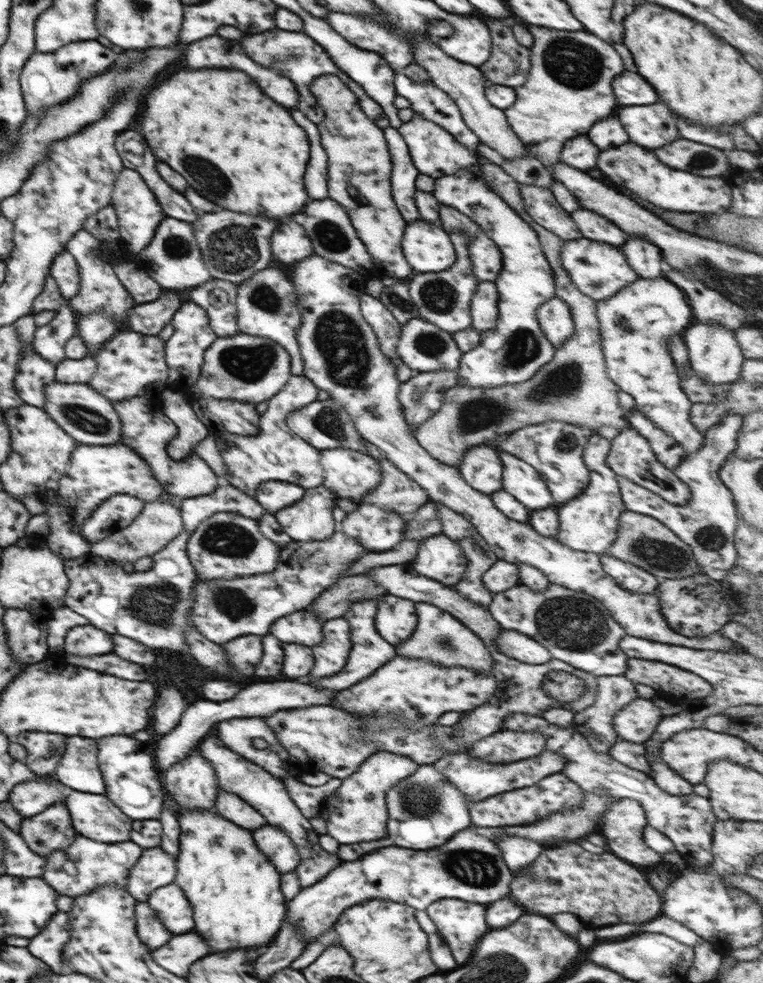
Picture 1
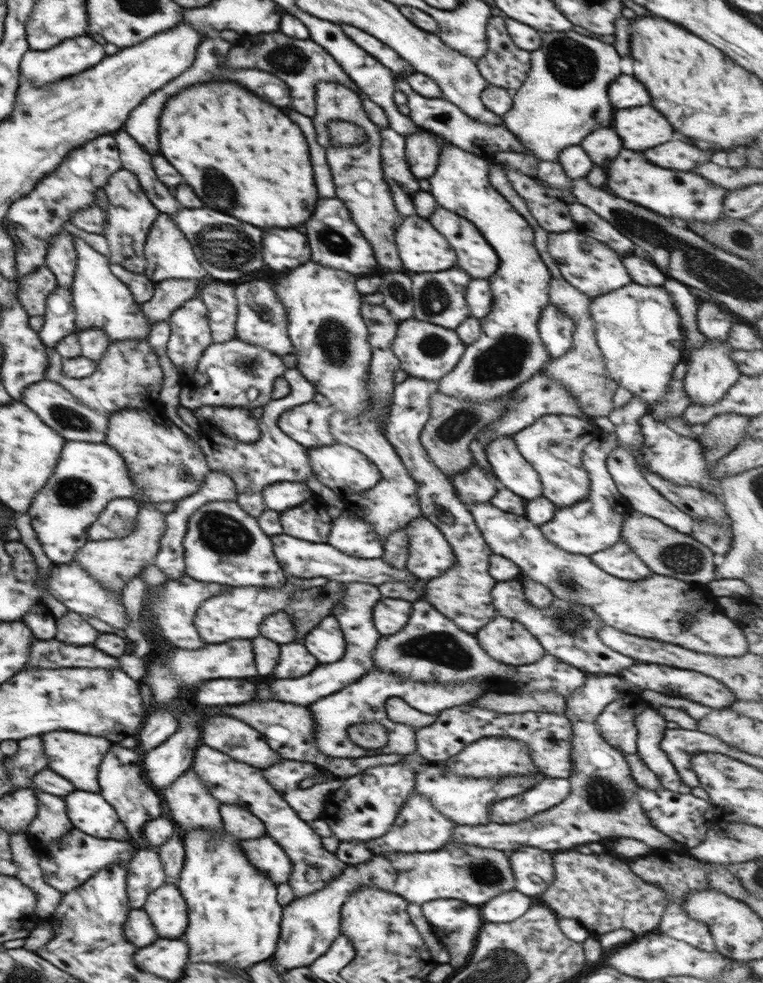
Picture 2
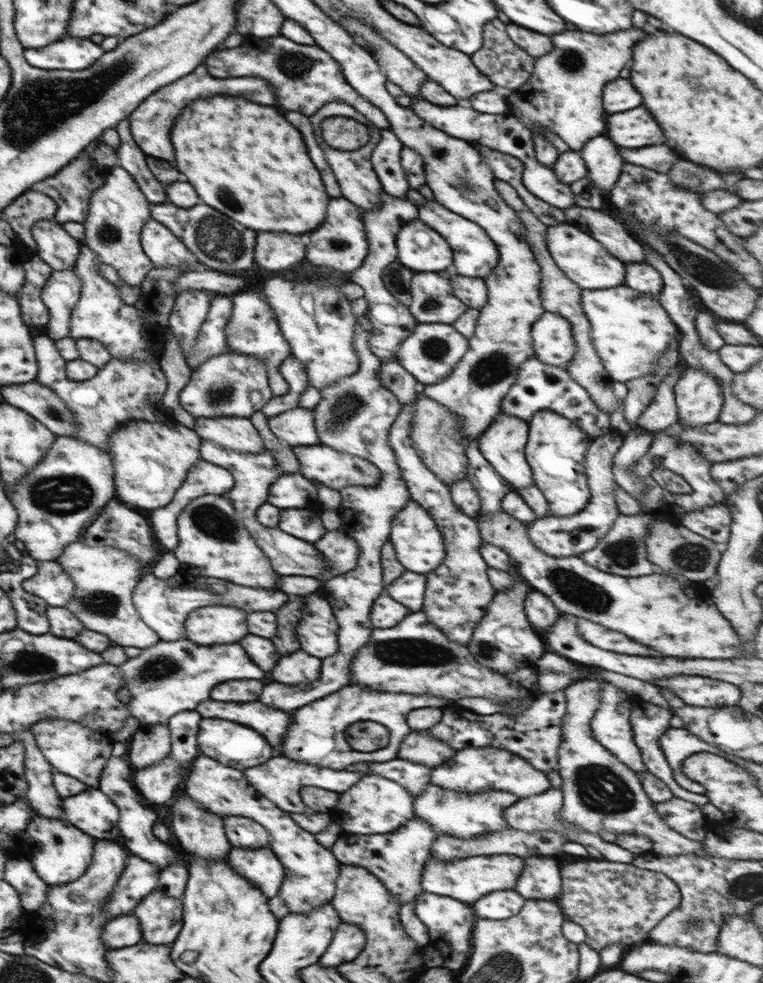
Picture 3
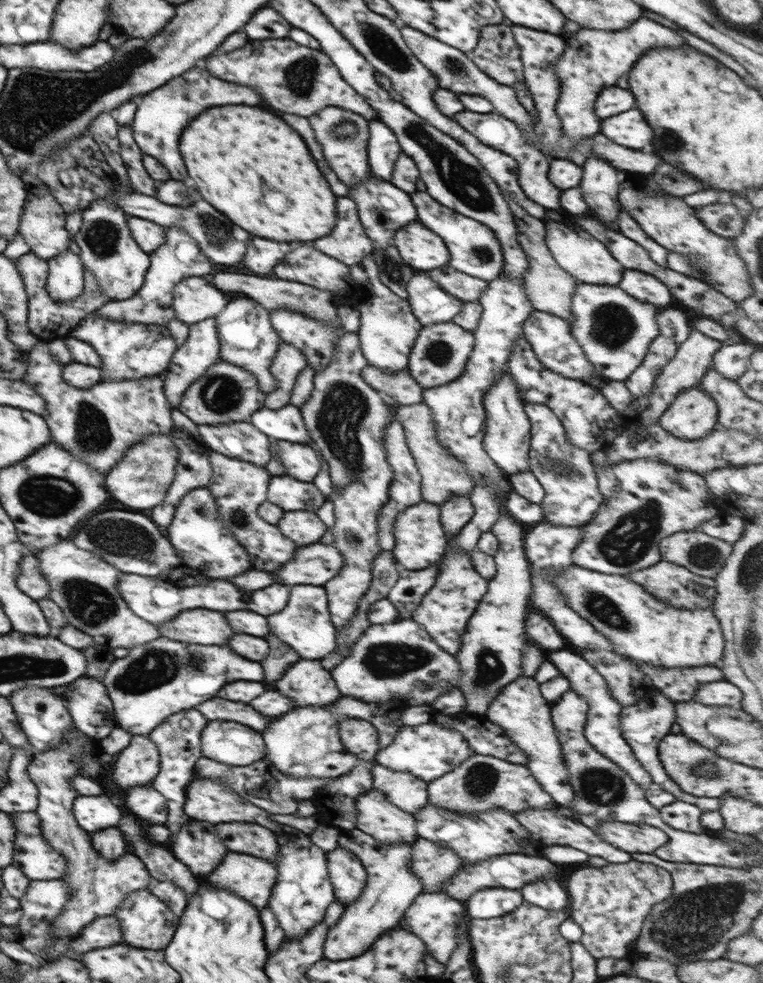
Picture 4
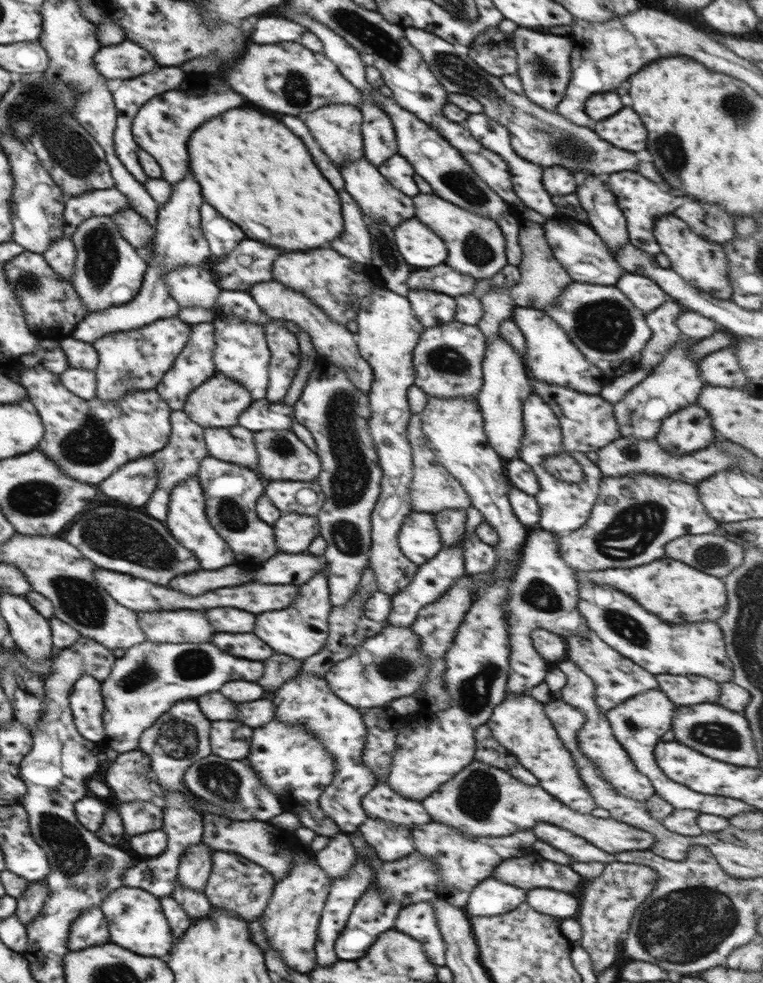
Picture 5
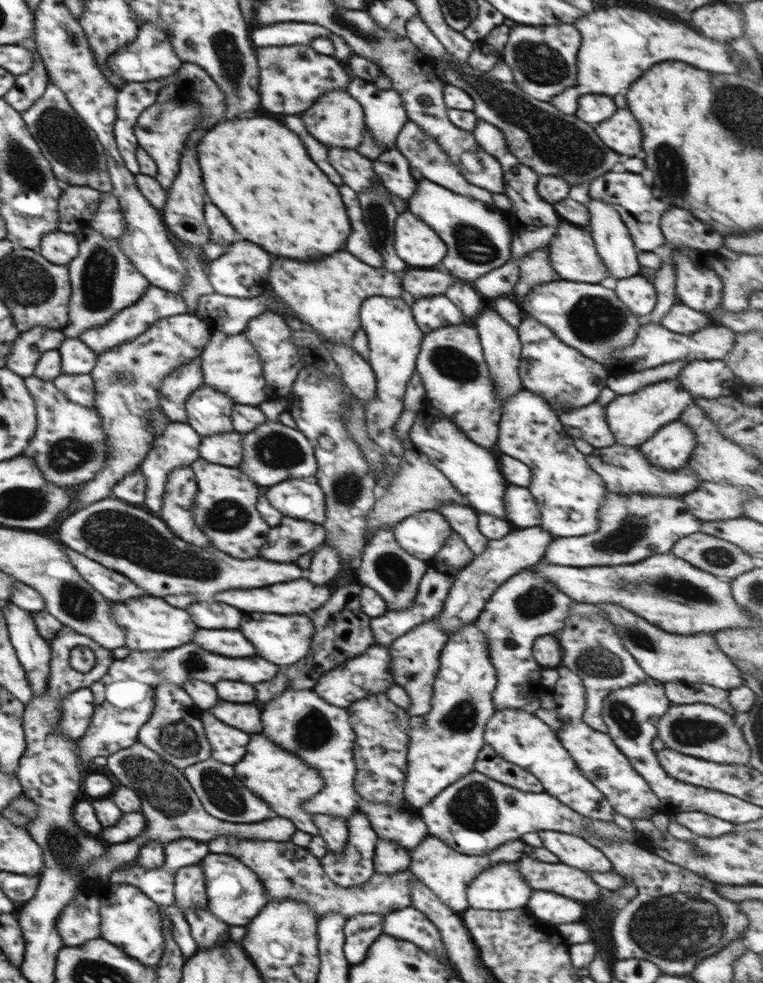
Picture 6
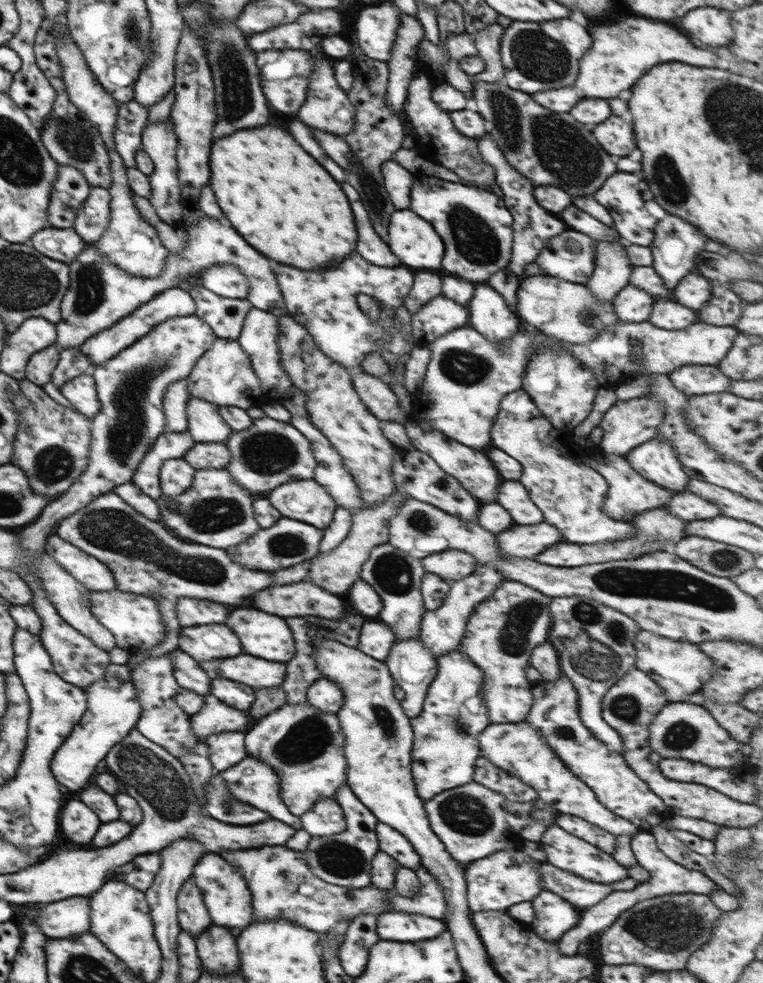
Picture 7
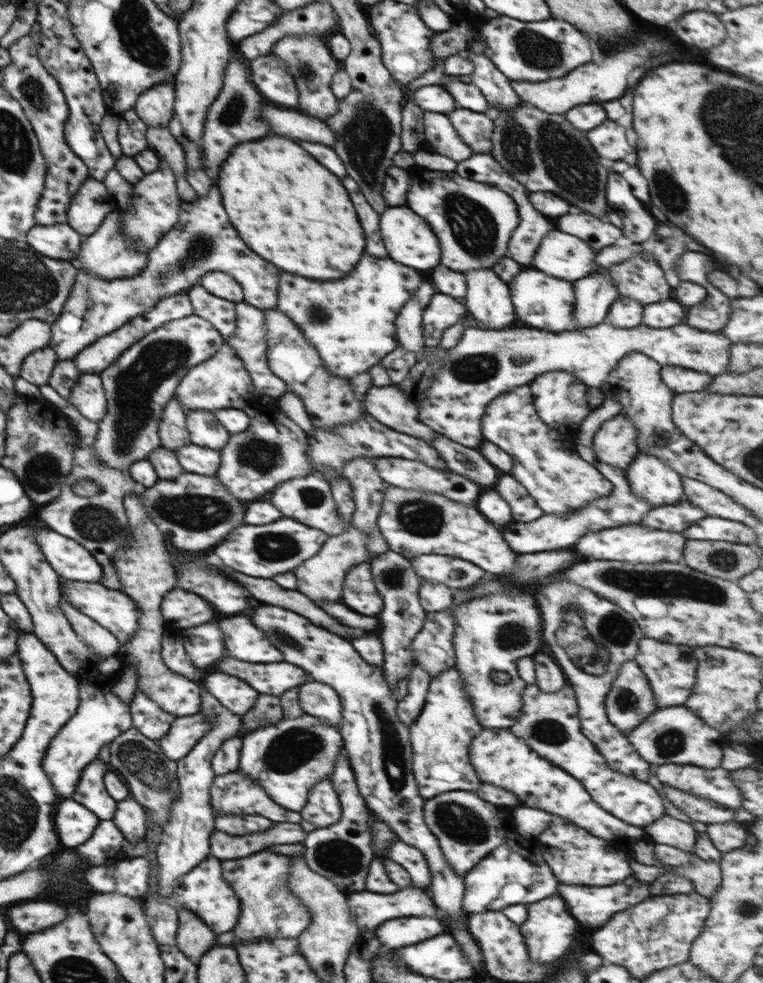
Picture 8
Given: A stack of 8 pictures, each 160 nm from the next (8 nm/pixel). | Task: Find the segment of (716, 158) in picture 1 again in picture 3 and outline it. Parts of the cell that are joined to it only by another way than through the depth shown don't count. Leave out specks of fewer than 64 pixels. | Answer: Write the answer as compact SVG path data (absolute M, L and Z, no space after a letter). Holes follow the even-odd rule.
M650 146L650 148L638 148L638 150L618 148L618 150L624 162L652 168L656 172L668 172L672 164L678 162L678 154L674 154L674 150L670 150L668 146Z

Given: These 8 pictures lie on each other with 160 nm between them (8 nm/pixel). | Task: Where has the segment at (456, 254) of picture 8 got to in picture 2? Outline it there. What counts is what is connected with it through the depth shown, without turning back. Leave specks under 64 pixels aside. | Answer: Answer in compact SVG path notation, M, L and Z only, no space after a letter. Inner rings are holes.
M440 206L429 216L432 226L450 242L458 254L458 266L474 279L487 279L499 265L498 253L473 222Z

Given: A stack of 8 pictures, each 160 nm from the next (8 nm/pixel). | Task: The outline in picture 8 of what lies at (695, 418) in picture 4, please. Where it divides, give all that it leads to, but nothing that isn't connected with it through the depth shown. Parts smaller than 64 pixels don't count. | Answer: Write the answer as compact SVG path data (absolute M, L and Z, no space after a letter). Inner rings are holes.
M639 452L624 471L632 492L652 509L676 504L684 497L681 474L651 453Z

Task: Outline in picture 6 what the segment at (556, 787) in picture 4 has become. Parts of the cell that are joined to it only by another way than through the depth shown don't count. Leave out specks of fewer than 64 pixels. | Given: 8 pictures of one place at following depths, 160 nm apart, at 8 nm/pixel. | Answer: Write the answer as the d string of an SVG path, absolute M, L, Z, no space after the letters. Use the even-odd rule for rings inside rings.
M519 708L495 710L483 732L485 744L489 744L504 760L523 768L542 783L543 791L559 799L578 814L594 820L610 822L614 810L604 794L596 788L577 767L570 753L563 747L557 733L535 713Z

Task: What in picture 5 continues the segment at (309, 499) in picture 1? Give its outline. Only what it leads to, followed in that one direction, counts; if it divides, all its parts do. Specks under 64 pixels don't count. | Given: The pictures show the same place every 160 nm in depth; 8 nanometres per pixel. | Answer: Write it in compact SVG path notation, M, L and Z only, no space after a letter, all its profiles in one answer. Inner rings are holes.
M307 515L282 516L273 525L273 528L278 552L288 552L288 554L304 552L310 543L321 535L318 519Z

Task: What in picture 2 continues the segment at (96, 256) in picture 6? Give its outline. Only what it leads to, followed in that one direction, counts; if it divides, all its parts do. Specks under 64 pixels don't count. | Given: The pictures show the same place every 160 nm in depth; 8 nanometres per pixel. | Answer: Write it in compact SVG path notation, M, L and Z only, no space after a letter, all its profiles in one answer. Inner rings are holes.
M122 169L115 172L114 175L109 176L106 186L103 188L107 198L107 221L105 222L105 229L101 238L106 238L110 249L109 262L119 264L130 272L142 274L146 270L145 257L145 242L156 217L161 213L153 204L152 201L144 194L141 184L137 179L136 174L129 170Z

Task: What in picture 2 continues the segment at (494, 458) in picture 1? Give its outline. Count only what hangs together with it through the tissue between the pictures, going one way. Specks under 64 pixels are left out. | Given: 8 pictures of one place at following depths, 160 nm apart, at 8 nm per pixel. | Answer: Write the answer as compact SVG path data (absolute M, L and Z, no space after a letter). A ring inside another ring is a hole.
M471 465L466 471L456 473L450 479L457 498L464 505L470 505L472 502L489 502L498 490L495 485L497 477L492 470L486 472L481 466Z

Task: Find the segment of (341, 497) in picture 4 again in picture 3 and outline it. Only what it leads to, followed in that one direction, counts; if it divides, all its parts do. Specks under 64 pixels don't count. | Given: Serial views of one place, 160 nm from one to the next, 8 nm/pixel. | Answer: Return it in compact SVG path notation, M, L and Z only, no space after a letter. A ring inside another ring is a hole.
M363 314L358 317L353 334L353 347L358 355L358 370L340 379L330 387L321 388L321 399L313 408L314 426L320 445L335 448L352 456L374 464L380 471L380 480L374 486L353 486L349 490L340 489L342 504L339 509L344 533L352 537L359 546L356 567L345 574L325 581L324 596L334 611L338 623L338 650L334 655L321 659L320 680L314 684L300 684L296 690L284 684L268 684L260 694L260 702L280 710L296 710L304 704L328 696L336 690L351 684L351 664L359 648L368 644L374 628L370 620L372 603L384 594L381 550L391 538L392 522L402 508L408 506L411 496L405 479L396 462L396 455L389 443L392 423L401 411L401 402L379 379L379 368L386 360L378 358L369 347L372 325Z

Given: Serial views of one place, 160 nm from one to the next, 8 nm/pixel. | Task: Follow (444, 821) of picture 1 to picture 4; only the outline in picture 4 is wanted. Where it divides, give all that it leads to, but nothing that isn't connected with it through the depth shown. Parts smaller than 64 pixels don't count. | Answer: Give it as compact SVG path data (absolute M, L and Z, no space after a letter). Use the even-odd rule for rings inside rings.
M343 829L338 847L356 855L367 872L367 881L359 898L350 903L341 919L327 932L323 946L326 959L343 961L363 955L386 931L397 928L411 902L423 893L420 879L411 871L413 843L384 844L360 829Z

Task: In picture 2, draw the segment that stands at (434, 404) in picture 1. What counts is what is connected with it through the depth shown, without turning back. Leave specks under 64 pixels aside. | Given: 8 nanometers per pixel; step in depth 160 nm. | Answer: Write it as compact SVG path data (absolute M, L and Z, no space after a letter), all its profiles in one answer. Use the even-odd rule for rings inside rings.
M410 376L395 385L393 403L386 416L383 433L395 448L408 474L416 480L422 515L444 534L456 556L456 564L452 568L448 568L442 576L426 580L428 590L423 600L428 601L438 612L444 613L464 632L476 635L497 614L491 595L496 580L489 572L490 555L493 552L477 529L466 505L457 498L450 477L433 464L420 442L421 430L430 418L431 394L438 392L438 387L437 381Z

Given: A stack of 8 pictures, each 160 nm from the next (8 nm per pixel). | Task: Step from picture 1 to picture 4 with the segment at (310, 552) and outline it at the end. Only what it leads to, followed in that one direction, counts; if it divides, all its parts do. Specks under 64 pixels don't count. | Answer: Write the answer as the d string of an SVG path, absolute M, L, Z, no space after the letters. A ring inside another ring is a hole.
M202 608L180 612L176 618L157 628L160 637L184 643L204 644L204 646L226 644L228 638L234 634L224 614Z

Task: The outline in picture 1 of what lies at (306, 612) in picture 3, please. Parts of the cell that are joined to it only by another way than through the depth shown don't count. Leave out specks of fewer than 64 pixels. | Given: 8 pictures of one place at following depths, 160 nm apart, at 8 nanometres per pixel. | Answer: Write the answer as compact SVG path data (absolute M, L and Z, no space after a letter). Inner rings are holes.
M343 617L323 622L324 640L312 648L316 664L308 678L326 678L336 674L352 648L351 628Z

